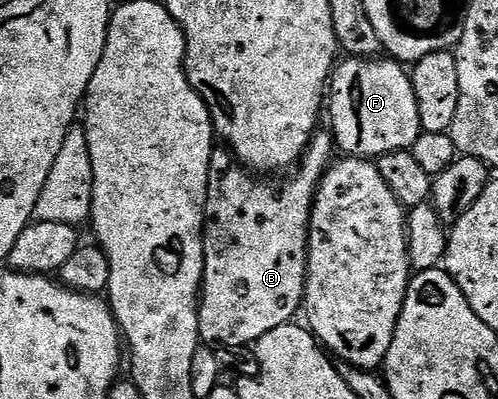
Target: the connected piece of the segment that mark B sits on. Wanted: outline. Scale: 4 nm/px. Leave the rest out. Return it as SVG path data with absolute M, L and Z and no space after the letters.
M318 131L314 133L313 138L311 139L311 143L309 144L308 149L306 149L303 156L301 156L299 164L296 166L295 172L292 175L294 177L286 176L284 179L286 181L281 181L276 185L276 180L273 179L262 179L260 176L254 175L250 170L246 169L244 165L241 164L240 161L237 160L236 157L233 156L232 153L229 152L228 148L225 147L217 147L214 148L213 154L211 155L211 167L209 168L209 190L207 191L207 203L205 204L205 274L203 275L203 279L201 280L201 295L199 298L199 308L197 311L197 322L199 323L199 337L204 344L210 347L222 347L221 345L226 345L229 349L237 349L240 345L249 345L252 346L256 343L257 340L263 336L267 331L275 331L275 327L279 327L280 325L290 324L294 320L293 317L302 312L303 306L305 304L305 284L307 283L307 259L309 258L309 220L311 219L311 215L313 214L313 203L317 199L317 190L321 187L321 180L325 178L326 173L329 172L330 165L333 164L335 160L335 142L333 139L332 132L329 131Z

